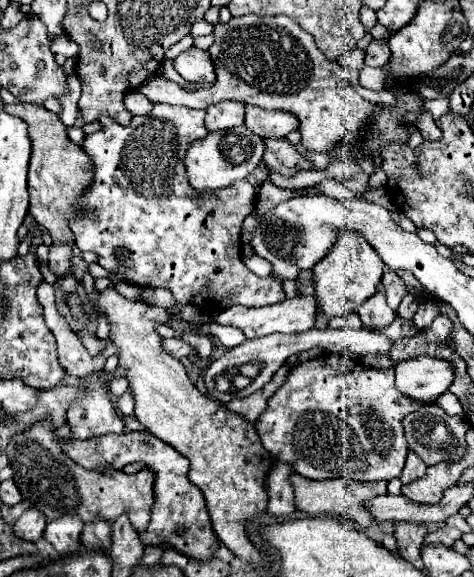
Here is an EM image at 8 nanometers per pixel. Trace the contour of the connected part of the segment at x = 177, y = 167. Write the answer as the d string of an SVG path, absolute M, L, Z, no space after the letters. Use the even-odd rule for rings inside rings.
M154 104L154 110L148 116L136 116L128 126L118 126L108 116L100 118L104 130L84 136L80 148L94 162L94 180L80 196L80 212L90 212L90 216L76 214L70 220L70 228L76 236L76 246L80 250L90 250L98 256L98 264L110 272L112 280L128 282L134 286L152 284L170 288L178 300L174 314L192 304L196 308L208 308L212 312L222 312L234 304L242 306L266 306L276 304L284 298L280 278L274 274L260 278L252 274L240 254L240 230L242 220L254 212L256 192L248 180L236 180L230 188L198 192L190 186L184 170L184 154L192 140L204 138L208 128L204 126L206 110L194 110L188 106L168 106ZM124 246L134 254L122 266L116 262L112 250Z

